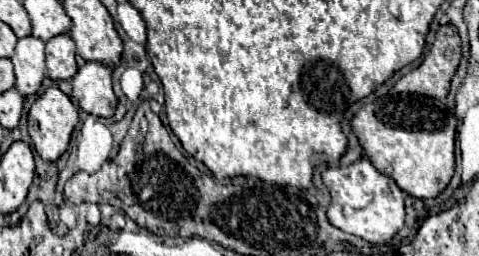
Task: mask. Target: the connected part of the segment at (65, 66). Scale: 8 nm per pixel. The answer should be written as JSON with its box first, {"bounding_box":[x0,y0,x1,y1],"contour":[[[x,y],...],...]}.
{"bounding_box":[45,34,77,80],"contour":[[[69,34],[53,36],[45,46],[47,74],[51,80],[67,80],[77,74],[75,42]]]}

